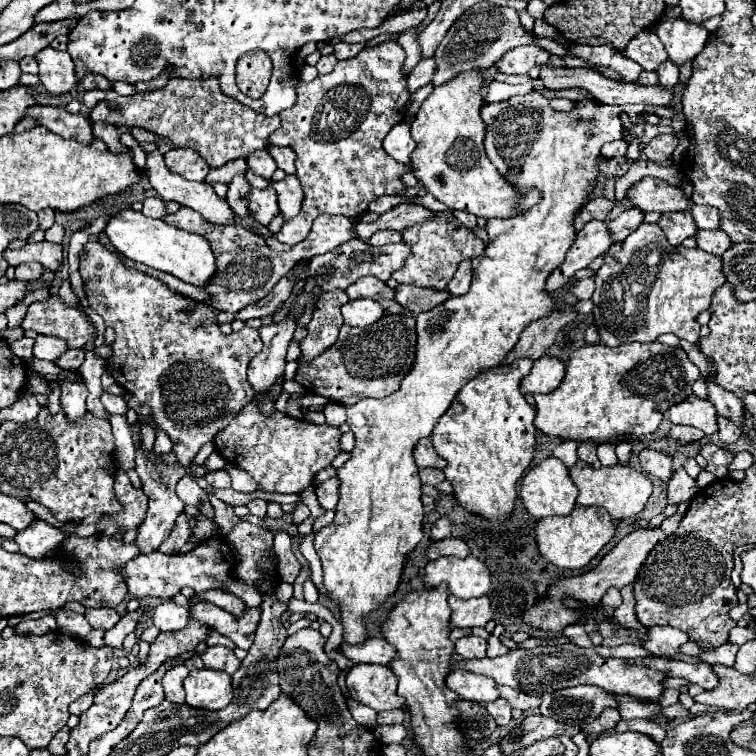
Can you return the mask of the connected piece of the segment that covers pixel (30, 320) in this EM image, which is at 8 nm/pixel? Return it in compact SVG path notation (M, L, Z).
M58 295L32 303L24 317L24 329L62 337L68 347L84 347L96 339L96 325L88 319L82 305L68 307Z

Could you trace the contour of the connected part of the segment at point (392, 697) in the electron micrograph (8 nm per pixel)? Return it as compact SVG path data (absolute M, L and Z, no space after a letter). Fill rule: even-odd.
M354 665L346 675L350 697L374 711L404 707L404 699L396 693L396 683L396 677L384 665Z

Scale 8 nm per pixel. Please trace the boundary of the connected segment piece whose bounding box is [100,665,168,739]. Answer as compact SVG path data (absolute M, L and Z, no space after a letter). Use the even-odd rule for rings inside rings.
M166 665L158 667L158 671L154 671L148 679L140 681L140 687L136 689L136 695L132 699L132 707L128 709L128 715L122 719L120 727L116 727L114 731L108 731L106 735L102 735L100 739L124 739L126 735L132 733L132 729L138 725L138 721L142 719L142 713L150 707L156 707L162 699L164 699L164 691L162 691L162 677L166 673Z

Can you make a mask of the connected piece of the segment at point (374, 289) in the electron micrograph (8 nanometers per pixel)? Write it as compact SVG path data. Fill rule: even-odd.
M368 275L368 277L360 277L354 285L350 285L350 287L346 289L346 293L348 293L350 299L364 299L364 297L368 297L368 299L380 303L382 309L384 309L386 313L390 313L390 315L408 313L408 311L404 311L404 309L396 303L396 299L392 299L394 289L388 287L384 281L380 281L380 279L376 279L376 277L370 277L370 275Z

